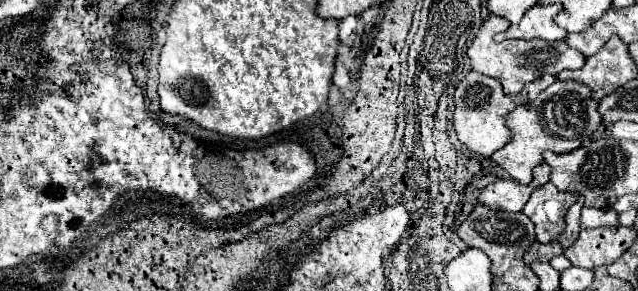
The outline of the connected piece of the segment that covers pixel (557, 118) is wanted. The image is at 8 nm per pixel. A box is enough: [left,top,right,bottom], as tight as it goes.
[491,81,601,183]

